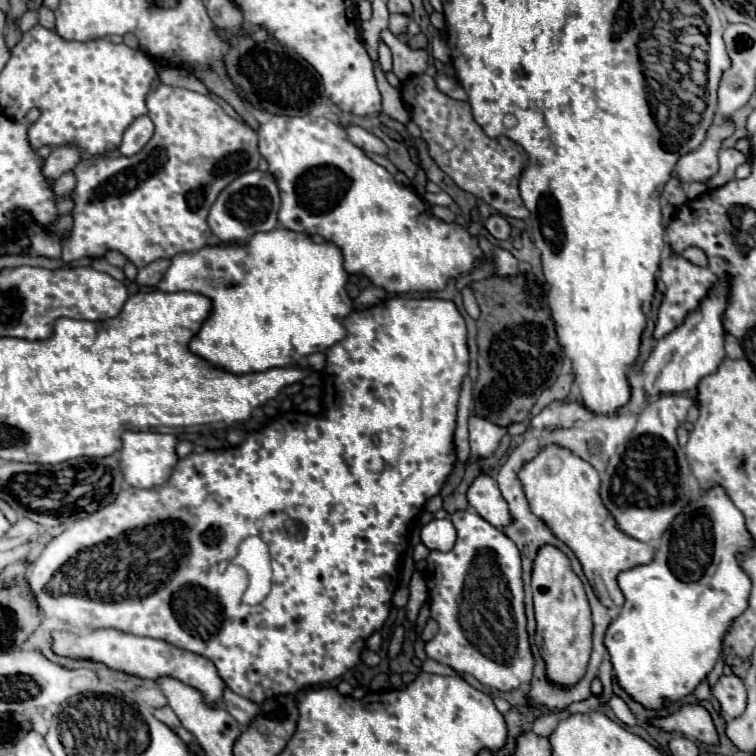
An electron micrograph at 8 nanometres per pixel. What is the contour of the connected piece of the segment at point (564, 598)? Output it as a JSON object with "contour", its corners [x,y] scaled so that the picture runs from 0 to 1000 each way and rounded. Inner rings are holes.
{"contour":[[[718,722],[705,746],[705,799],[708,799],[708,852],[721,873],[721,897],[742,910],[761,907],[776,886],[782,868],[782,807],[769,767],[755,754],[750,735],[734,722]]]}

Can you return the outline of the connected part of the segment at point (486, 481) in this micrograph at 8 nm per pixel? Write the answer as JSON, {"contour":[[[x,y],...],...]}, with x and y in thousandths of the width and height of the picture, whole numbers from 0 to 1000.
{"contour":[[[634,627],[626,635],[618,648],[618,664],[634,683],[657,698],[665,698],[676,690],[671,664],[660,651],[657,638],[647,627]]]}

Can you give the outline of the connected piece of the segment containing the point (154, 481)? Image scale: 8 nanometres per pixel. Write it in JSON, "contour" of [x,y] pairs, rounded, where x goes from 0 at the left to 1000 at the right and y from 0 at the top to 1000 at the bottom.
{"contour":[[[168,569],[163,574],[163,590],[157,598],[157,611],[160,611],[160,624],[165,630],[165,638],[173,640],[176,646],[202,646],[216,640],[237,608],[231,598],[234,585],[237,579],[231,574]]]}

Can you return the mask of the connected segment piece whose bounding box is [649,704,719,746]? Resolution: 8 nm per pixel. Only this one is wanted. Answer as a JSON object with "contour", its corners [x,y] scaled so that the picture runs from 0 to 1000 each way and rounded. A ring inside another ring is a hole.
{"contour":[[[906,931],[896,942],[877,947],[877,950],[861,950],[858,958],[877,963],[890,971],[906,971],[917,979],[925,979],[930,984],[951,984],[951,974],[943,958],[943,950],[938,939],[933,939],[927,931]]]}

